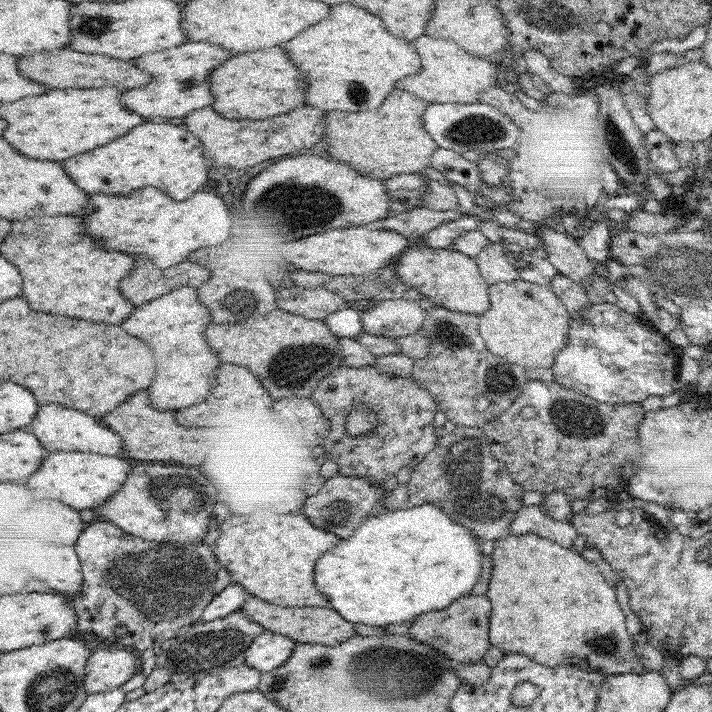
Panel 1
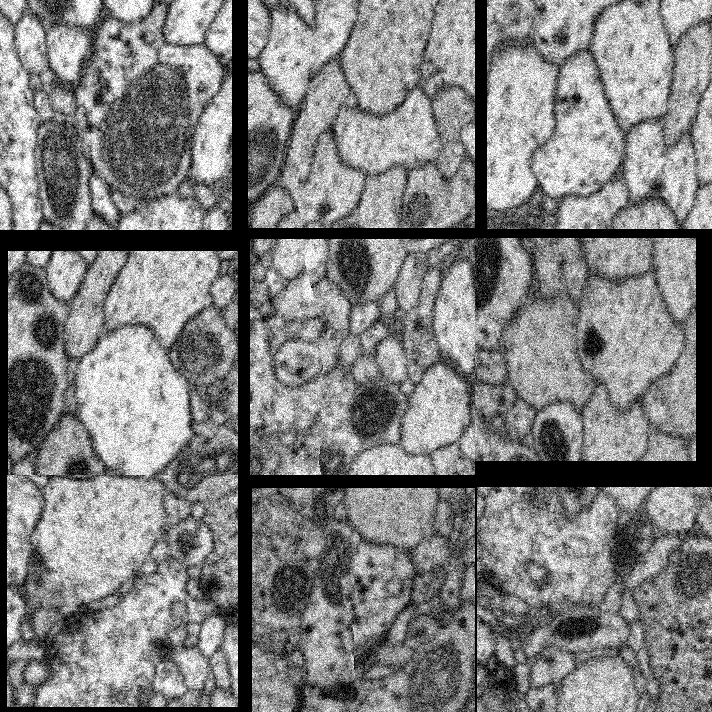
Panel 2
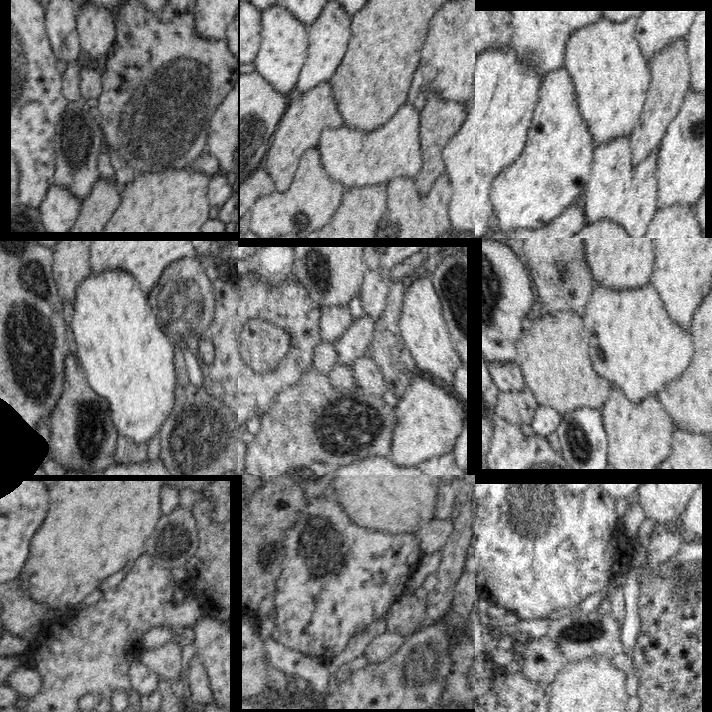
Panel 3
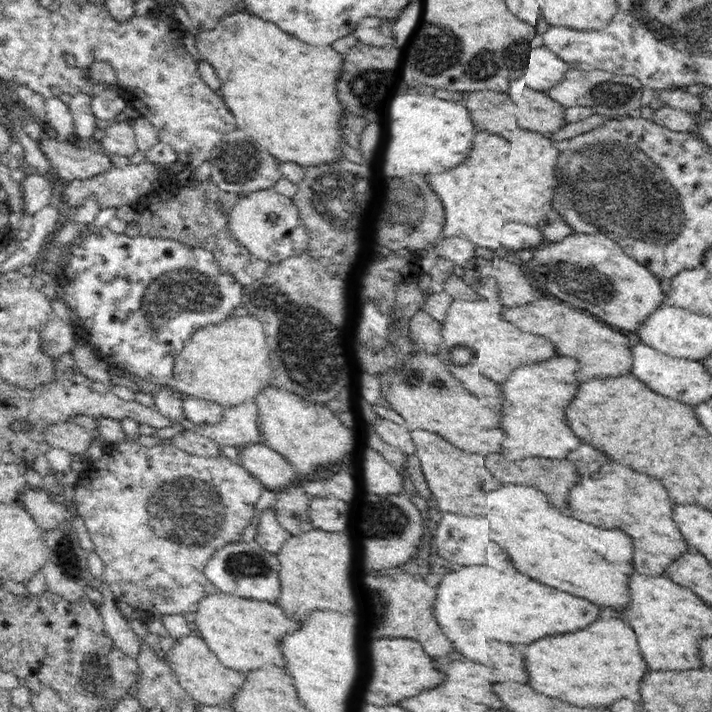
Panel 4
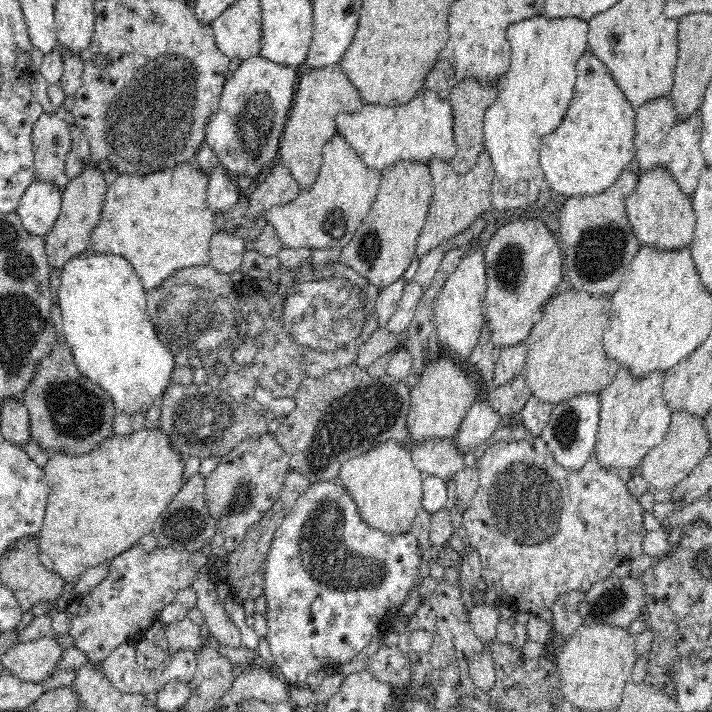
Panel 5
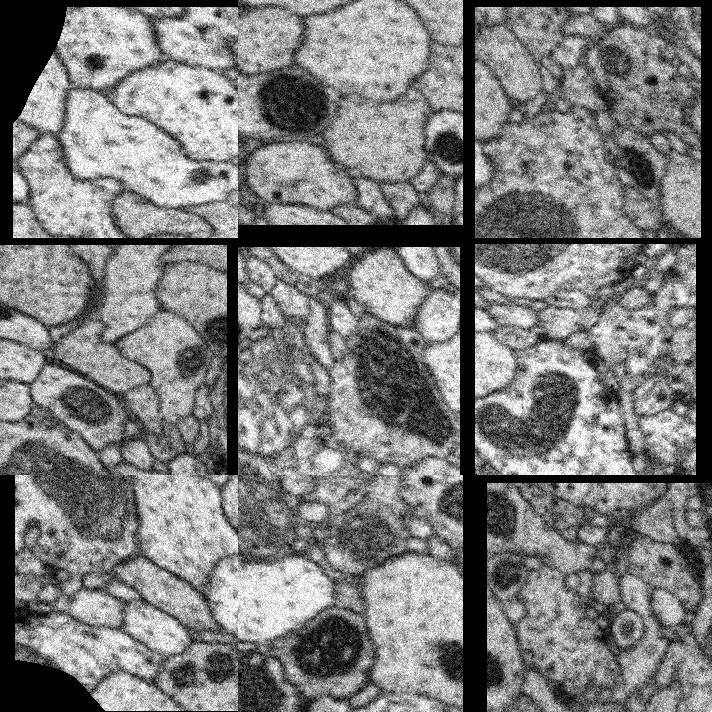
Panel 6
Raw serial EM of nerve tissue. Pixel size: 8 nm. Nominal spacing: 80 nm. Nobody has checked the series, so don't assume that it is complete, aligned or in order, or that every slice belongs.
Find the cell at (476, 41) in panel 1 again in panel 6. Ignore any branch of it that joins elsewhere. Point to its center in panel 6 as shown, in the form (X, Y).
(520, 74)

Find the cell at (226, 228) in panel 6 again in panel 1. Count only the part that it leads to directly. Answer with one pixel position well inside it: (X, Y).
(236, 288)

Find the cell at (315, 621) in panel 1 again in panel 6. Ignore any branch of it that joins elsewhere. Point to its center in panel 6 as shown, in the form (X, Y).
(177, 596)

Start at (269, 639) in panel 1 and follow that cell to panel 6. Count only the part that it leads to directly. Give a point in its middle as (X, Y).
(156, 628)

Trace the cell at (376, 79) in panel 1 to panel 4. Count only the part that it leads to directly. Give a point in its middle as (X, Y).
(344, 663)

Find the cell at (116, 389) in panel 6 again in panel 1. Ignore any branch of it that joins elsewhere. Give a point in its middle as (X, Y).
(150, 435)

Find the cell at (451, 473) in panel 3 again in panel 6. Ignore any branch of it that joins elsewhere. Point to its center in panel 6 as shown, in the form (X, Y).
(439, 319)

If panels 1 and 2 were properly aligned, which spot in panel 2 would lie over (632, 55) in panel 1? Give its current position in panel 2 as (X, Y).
(648, 660)

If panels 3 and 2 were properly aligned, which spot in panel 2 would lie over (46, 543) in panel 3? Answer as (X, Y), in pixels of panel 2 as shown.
(50, 539)

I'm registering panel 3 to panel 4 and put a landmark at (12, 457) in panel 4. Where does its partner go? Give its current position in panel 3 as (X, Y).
(500, 683)

